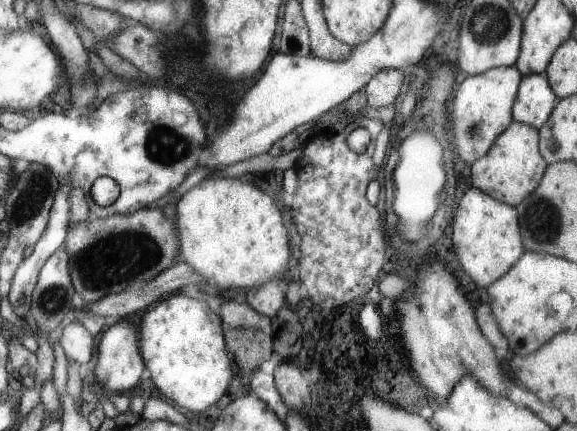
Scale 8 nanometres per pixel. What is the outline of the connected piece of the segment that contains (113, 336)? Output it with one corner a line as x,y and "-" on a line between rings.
119,321
110,326
99,342
97,366
93,370
96,382
101,383
106,395
109,395
110,392
121,394
139,384
143,370
145,370
145,366
143,366
143,360
141,360
141,350
139,350
139,344
137,344
135,330
125,321

